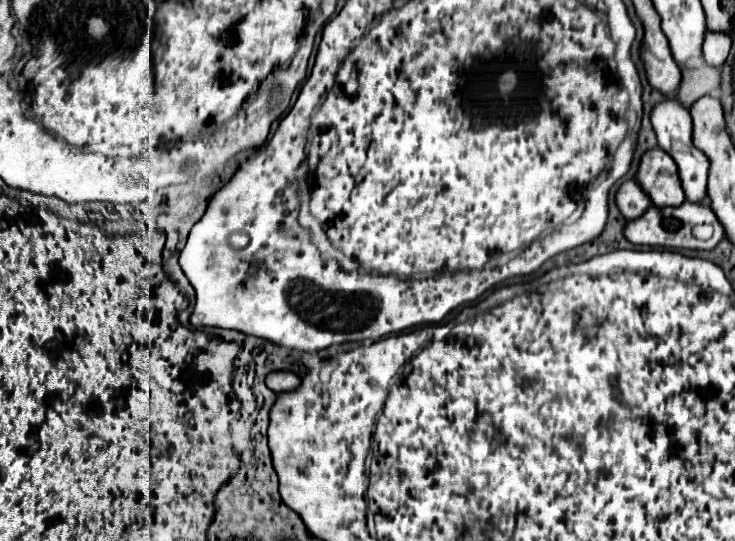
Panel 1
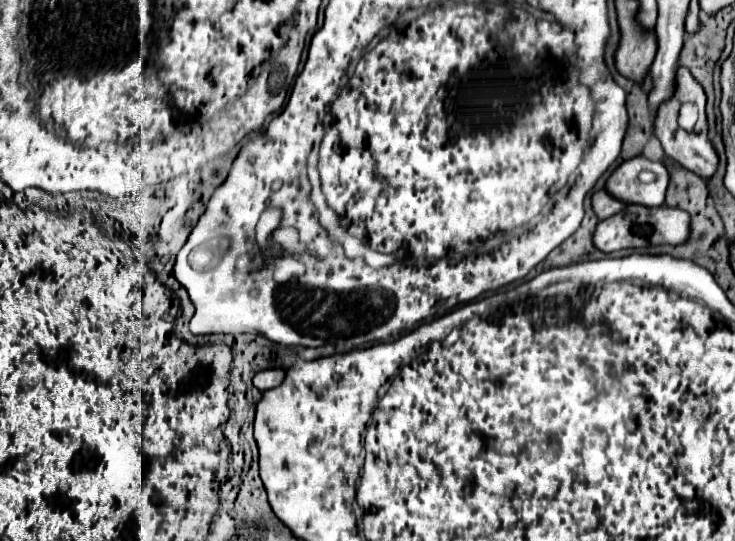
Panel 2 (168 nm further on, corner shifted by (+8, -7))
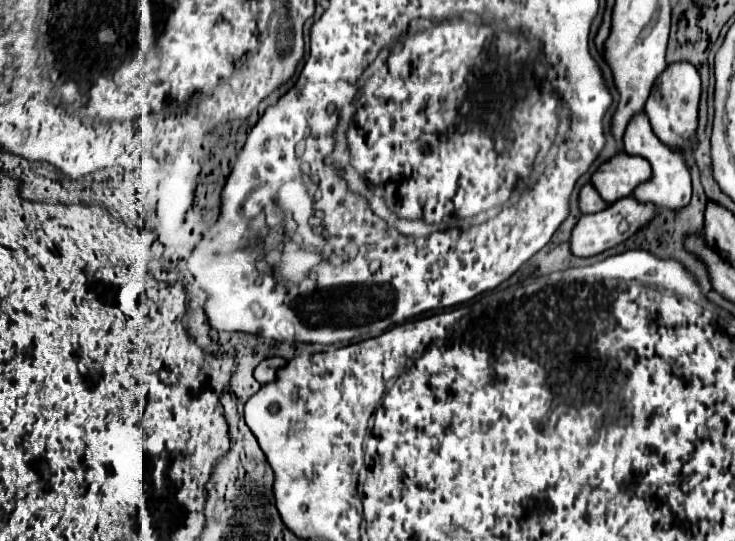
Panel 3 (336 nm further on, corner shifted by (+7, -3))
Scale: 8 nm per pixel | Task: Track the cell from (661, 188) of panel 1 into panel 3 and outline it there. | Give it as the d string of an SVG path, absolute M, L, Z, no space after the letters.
M619 152L599 166L591 176L591 184L607 204L613 204L619 198L631 196L635 186L649 180L649 176L651 168L645 158Z

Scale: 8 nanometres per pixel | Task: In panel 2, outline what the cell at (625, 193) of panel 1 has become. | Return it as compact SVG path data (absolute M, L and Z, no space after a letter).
M606 190L594 192L594 196L592 196L592 208L594 208L594 212L596 212L596 216L598 216L600 220L606 220L606 218L614 216L616 212L624 210L626 206L628 206L628 204L616 200L616 198L610 196Z

